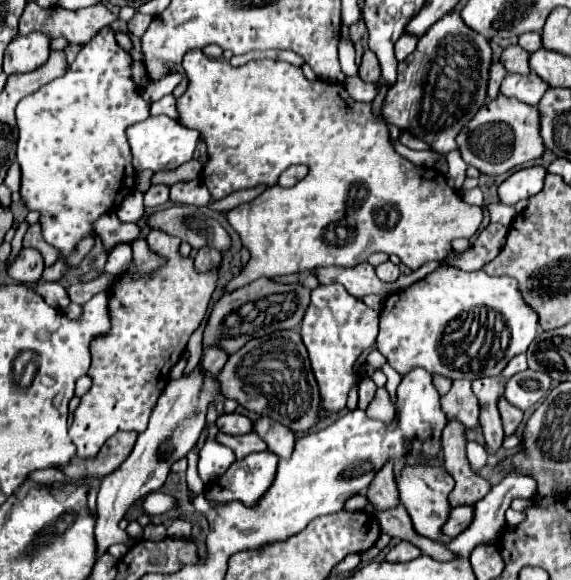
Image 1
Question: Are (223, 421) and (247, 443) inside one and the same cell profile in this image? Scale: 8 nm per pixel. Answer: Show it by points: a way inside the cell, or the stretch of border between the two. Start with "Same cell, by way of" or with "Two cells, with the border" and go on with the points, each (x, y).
Two cells, with the border (219, 432), (223, 432), (224, 434), (229, 434), (232, 436), (237, 436), (242, 434), (249, 434), (251, 431), (253, 431)

